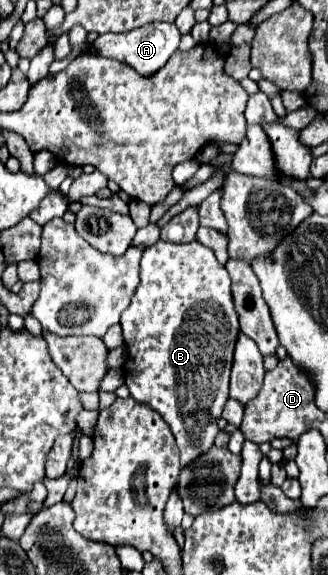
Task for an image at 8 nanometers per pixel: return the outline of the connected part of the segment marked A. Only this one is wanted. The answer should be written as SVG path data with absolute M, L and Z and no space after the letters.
M154 22L154 24L148 24L148 26L142 26L140 30L132 30L128 34L100 34L98 36L98 46L92 46L92 48L100 56L120 60L120 62L132 66L140 76L150 78L178 50L178 44L180 44L180 30L174 24Z

